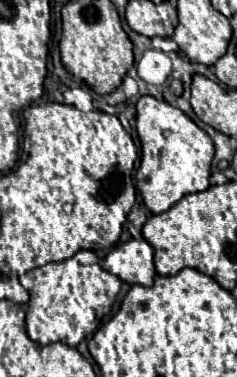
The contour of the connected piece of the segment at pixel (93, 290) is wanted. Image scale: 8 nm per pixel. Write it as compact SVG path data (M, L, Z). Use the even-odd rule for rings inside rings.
M78 251L66 261L36 267L28 271L20 283L30 295L26 304L28 337L40 345L60 341L70 347L76 347L88 333L100 327L122 285L116 275L98 265L98 257L92 251Z

